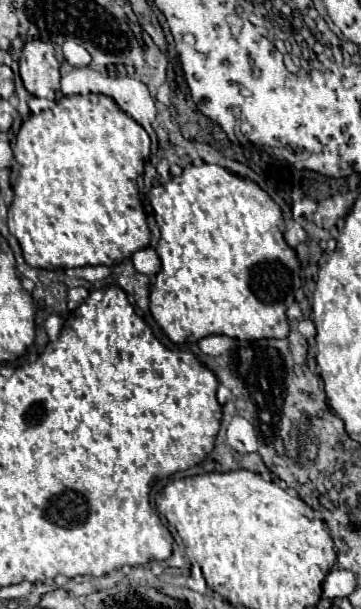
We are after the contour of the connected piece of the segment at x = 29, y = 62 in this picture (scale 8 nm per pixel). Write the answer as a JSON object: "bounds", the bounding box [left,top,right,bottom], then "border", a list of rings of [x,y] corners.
{"bounds":[18,41,60,99],"border":[[[28,41],[18,62],[26,91],[34,97],[54,99],[60,89],[60,63],[54,57],[54,47],[44,41]]]}

